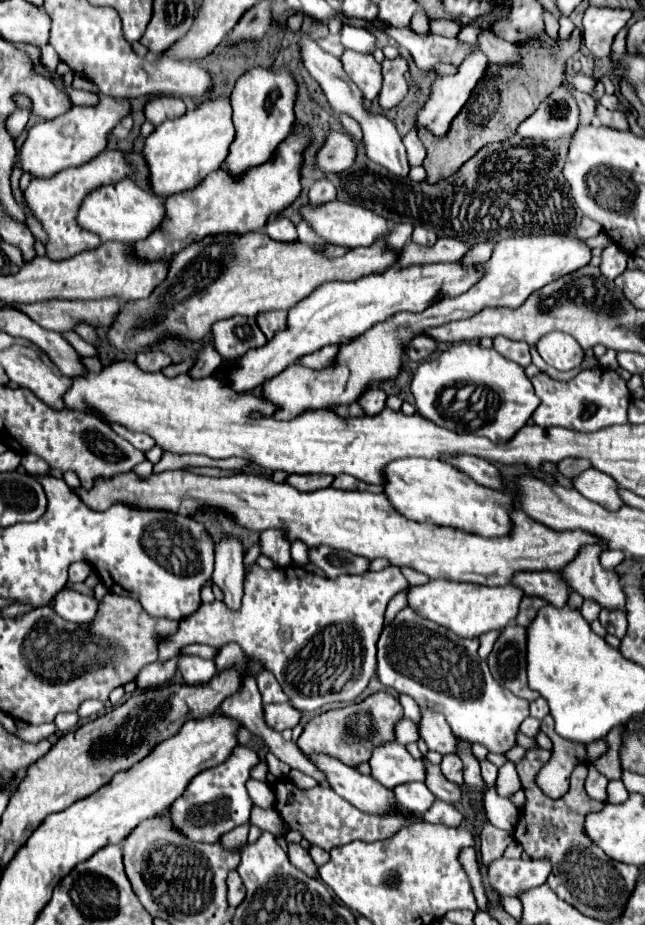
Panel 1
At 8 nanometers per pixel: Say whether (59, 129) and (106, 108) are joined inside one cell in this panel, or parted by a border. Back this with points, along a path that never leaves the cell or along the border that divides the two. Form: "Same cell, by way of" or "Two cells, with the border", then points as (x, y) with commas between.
Same cell, by way of (65, 119), (90, 123)

